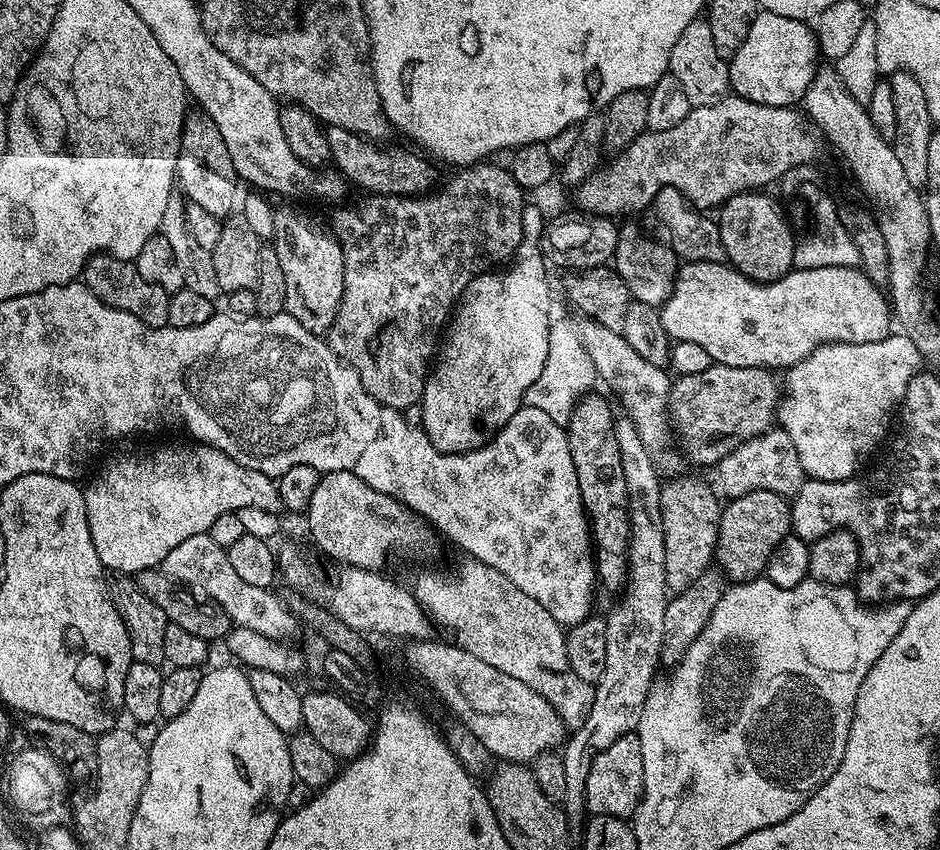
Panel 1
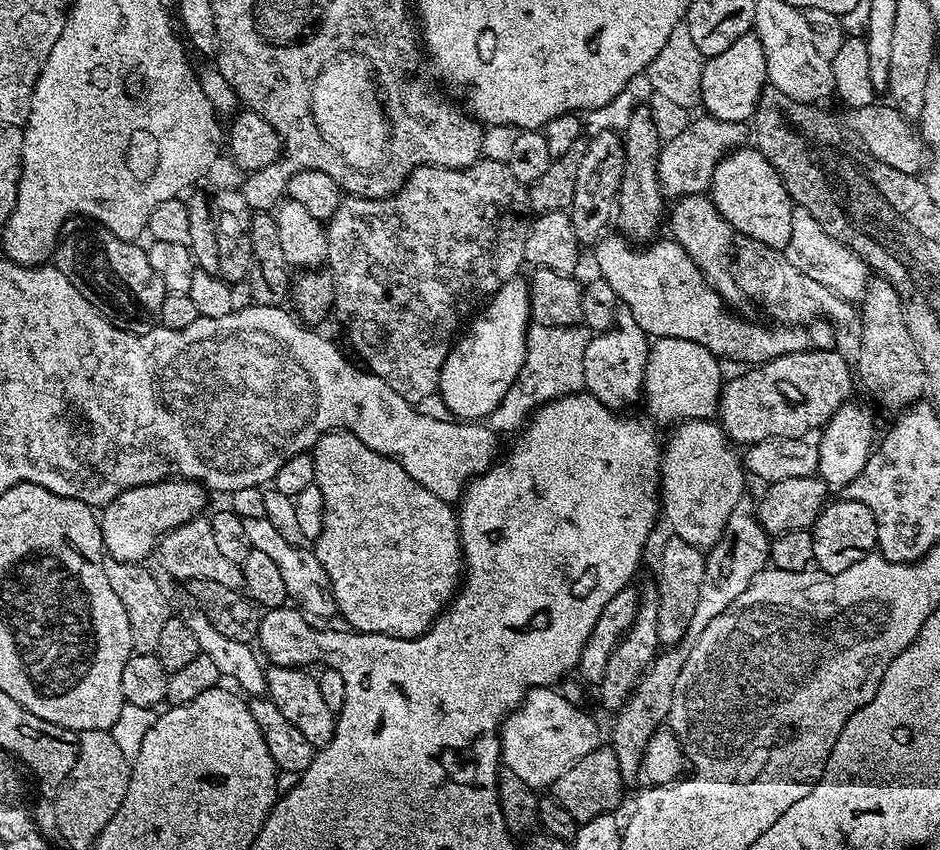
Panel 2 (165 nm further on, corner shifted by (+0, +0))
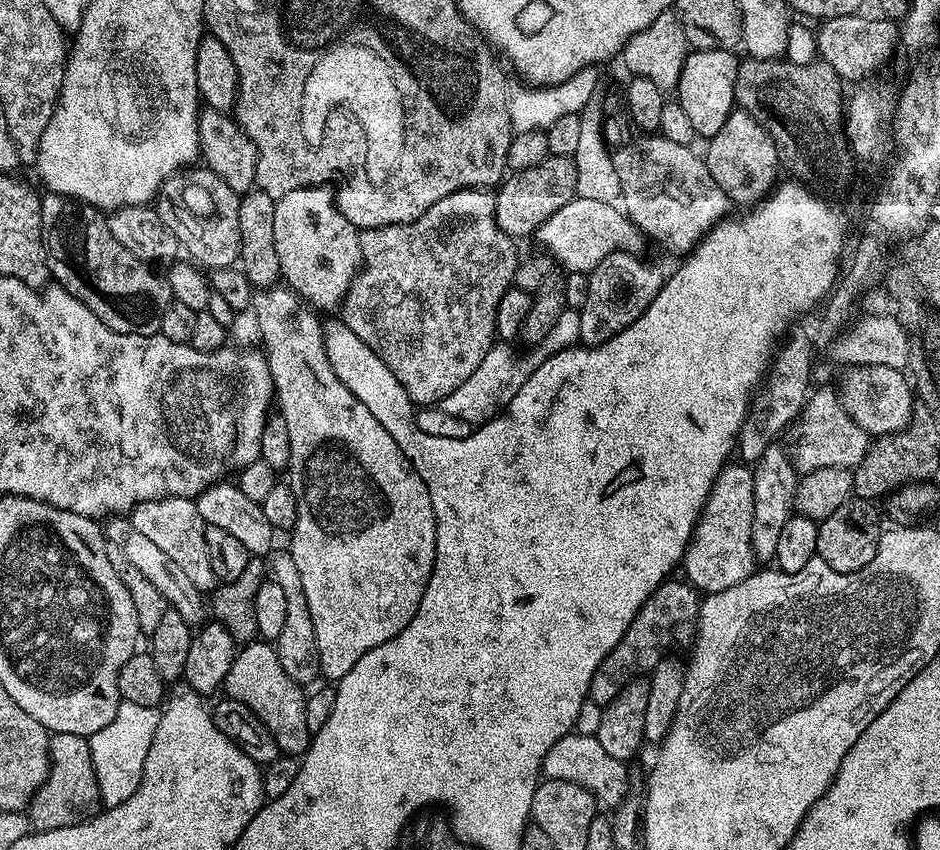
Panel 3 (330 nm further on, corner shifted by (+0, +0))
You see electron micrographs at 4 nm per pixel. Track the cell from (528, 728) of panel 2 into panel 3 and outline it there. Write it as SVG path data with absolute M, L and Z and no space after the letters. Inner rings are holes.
M576 730L550 746L542 772L547 779L574 782L582 786L590 795L596 797L596 803L601 809L615 810L629 795L628 772L624 768L627 768L625 761L610 758L610 754L606 754L602 742L598 742L595 735L583 736L580 730Z

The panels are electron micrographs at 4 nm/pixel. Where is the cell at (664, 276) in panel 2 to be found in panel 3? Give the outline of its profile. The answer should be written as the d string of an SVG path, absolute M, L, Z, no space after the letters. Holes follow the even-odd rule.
M582 198L566 202L562 210L550 214L546 222L534 233L534 240L541 244L543 251L551 256L553 261L565 273L594 270L602 258L615 252L639 253L642 233L615 203L597 202L595 198Z

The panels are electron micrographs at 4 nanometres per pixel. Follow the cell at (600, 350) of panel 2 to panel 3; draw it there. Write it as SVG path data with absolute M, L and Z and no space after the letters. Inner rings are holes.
M615 252L602 258L602 262L598 262L598 266L587 273L586 302L578 309L581 318L581 345L601 344L614 338L630 327L648 309L650 302L654 302L666 276L654 265L647 264L646 261L639 260L640 258L634 252Z

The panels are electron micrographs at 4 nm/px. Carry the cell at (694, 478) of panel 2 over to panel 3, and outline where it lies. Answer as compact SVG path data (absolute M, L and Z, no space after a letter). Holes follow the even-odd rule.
M729 462L712 483L708 501L692 531L692 541L684 551L682 572L697 592L707 594L730 590L752 575L758 561L752 551L750 526L754 526L754 478L752 468L743 462Z

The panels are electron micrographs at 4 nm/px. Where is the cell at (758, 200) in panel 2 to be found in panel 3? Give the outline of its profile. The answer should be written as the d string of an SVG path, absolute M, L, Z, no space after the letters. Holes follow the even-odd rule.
M733 110L726 122L722 122L722 130L711 136L707 144L708 152L703 157L708 163L710 178L722 186L729 201L751 206L771 193L778 180L776 172L781 171L778 150L770 134L750 114Z

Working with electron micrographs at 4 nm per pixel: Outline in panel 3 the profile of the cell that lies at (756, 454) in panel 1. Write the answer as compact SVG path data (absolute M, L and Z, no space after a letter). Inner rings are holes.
M818 388L809 395L808 403L800 411L798 417L800 433L796 436L796 445L791 445L790 448L790 455L796 464L797 473L822 470L826 466L855 469L868 453L869 434L866 430L862 430L862 426L858 426L858 422L850 418L850 414L846 414L837 389L835 392L832 388Z

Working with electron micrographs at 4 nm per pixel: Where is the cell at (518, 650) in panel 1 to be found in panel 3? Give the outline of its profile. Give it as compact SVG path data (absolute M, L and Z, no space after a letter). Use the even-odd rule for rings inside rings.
M273 286L262 288L252 293L251 315L256 315L256 328L264 339L262 351L268 358L270 374L272 375L272 387L274 400L278 405L278 415L286 418L286 434L290 434L290 462L286 469L287 483L292 489L292 496L296 500L296 521L290 530L292 545L290 551L294 558L294 566L298 566L298 575L302 578L302 594L306 594L306 606L310 610L310 622L314 622L314 646L316 647L316 667L321 677L328 682L339 682L374 646L382 646L382 642L390 642L405 626L416 616L418 602L422 602L422 594L428 585L428 579L432 573L432 567L436 561L436 519L430 502L430 494L418 478L412 462L398 450L398 442L390 438L390 434L378 423L378 418L342 386L338 374L334 374L334 366L326 358L326 346L322 322L316 316L317 313L287 286Z

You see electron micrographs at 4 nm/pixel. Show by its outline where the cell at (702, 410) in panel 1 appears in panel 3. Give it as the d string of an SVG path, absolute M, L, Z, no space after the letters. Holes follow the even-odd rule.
M852 366L845 372L848 373L844 376L842 403L846 414L850 414L850 418L858 422L858 426L862 426L862 430L866 430L872 438L903 432L912 421L914 411L914 388L909 377L907 380L903 371L887 366Z

